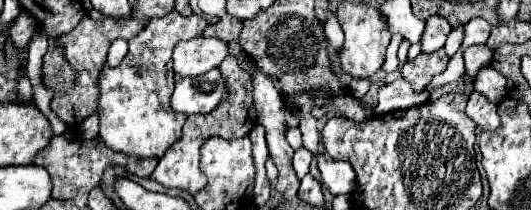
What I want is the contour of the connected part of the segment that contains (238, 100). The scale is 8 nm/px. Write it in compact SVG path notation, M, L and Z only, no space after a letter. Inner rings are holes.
M227 56L221 62L219 70L221 70L221 76L225 78L225 86L229 86L227 100L223 100L217 106L217 110L213 110L209 114L187 116L179 142L173 144L165 152L165 156L159 160L157 168L151 174L165 188L181 188L181 190L187 190L189 194L199 192L207 184L205 174L199 170L199 158L201 158L199 148L201 148L201 144L211 136L221 136L221 138L227 138L227 140L243 138L251 132L251 128L257 122L257 110L253 106L253 78L251 78L251 74L239 66L235 56Z

